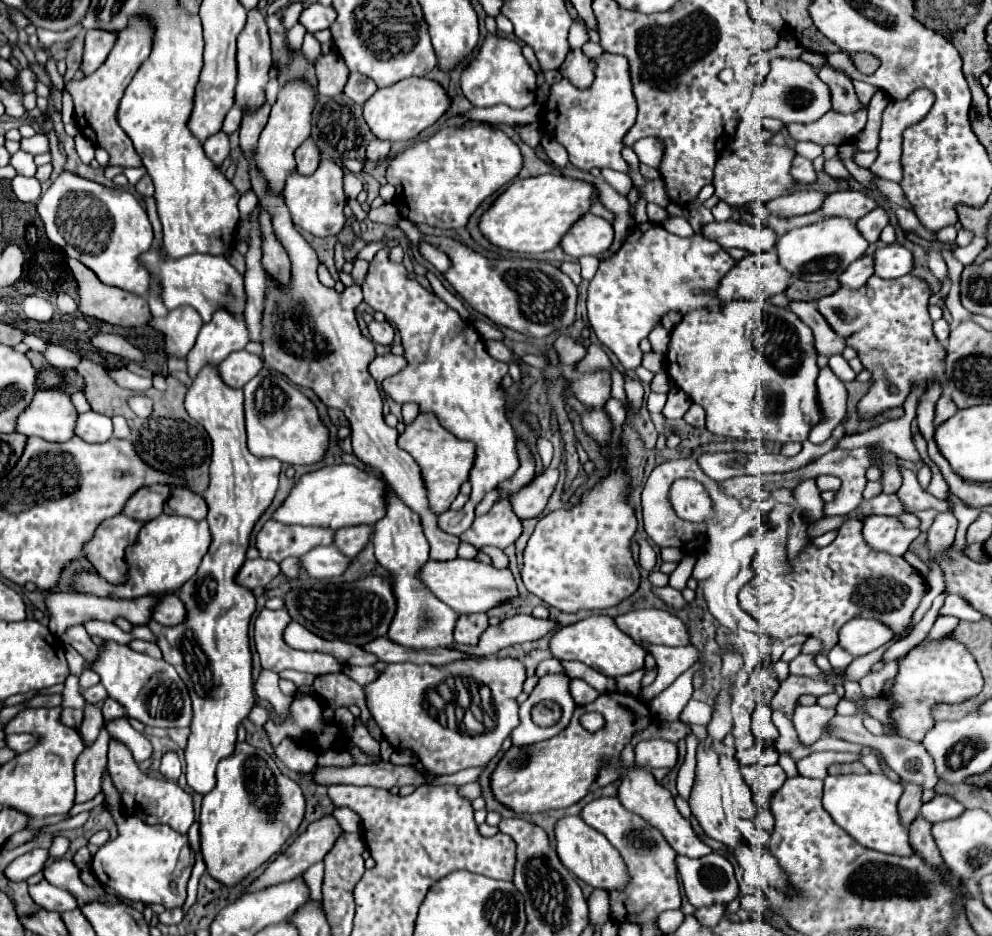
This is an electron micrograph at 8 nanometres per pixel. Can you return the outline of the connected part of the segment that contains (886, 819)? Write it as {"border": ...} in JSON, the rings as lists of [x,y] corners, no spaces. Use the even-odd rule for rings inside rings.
{"border":[[[846,774],[846,776],[828,776],[824,780],[824,798],[822,804],[832,820],[846,830],[858,844],[864,848],[896,854],[896,856],[910,856],[912,848],[908,844],[908,830],[900,824],[896,812],[896,800],[902,796],[904,786],[900,782],[888,780],[884,774]]]}

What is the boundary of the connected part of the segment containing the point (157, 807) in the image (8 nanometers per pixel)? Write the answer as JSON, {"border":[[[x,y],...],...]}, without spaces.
{"border":[[[112,740],[108,744],[108,770],[112,770],[112,782],[118,788],[122,796],[122,808],[128,816],[136,816],[144,820],[146,824],[168,824],[180,834],[186,834],[188,828],[194,822],[194,810],[192,810],[192,798],[174,782],[168,782],[166,778],[148,778],[142,774],[138,764],[134,762],[132,754],[126,752],[126,744],[120,740]]]}

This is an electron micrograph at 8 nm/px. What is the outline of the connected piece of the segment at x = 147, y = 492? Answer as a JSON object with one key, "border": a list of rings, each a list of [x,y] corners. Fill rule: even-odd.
{"border":[[[150,484],[136,490],[124,504],[124,514],[136,522],[148,522],[162,514],[164,500],[168,500],[170,488],[166,484]]]}

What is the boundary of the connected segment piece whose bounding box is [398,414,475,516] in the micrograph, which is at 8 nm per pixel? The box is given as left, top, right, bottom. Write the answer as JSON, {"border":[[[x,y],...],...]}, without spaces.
{"border":[[[418,414],[418,418],[410,426],[406,426],[404,434],[400,434],[398,446],[402,450],[408,450],[410,456],[420,466],[420,474],[422,474],[424,486],[428,490],[430,510],[436,516],[440,516],[454,502],[454,498],[456,498],[456,494],[460,490],[460,484],[464,480],[468,480],[468,472],[470,472],[472,460],[474,460],[474,444],[458,440],[450,432],[444,432],[444,428],[440,428],[440,424],[438,424],[438,420],[434,416],[420,416]]]}

